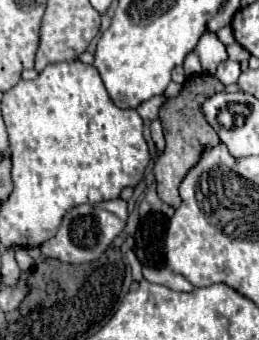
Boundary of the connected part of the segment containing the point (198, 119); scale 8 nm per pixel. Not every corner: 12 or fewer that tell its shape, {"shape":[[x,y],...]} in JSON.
{"shape":[[190,77],[160,109],[166,149],[154,163],[158,197],[178,187],[218,133],[202,105],[224,85]]}

